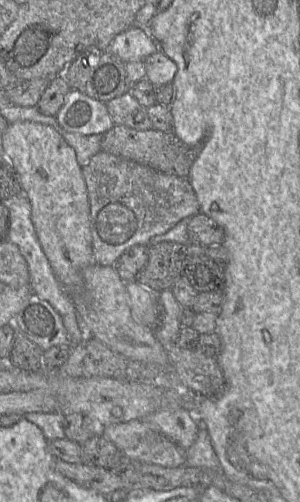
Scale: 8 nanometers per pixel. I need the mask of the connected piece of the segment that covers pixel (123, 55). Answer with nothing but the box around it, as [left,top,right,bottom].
[109,26,159,62]

